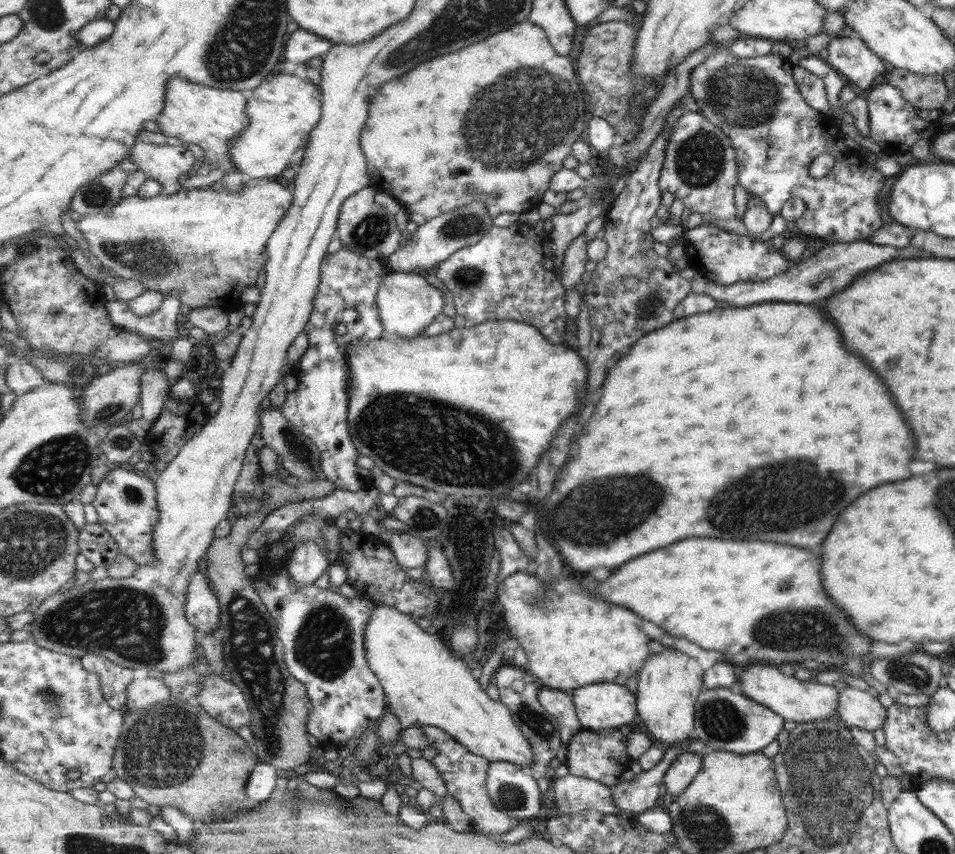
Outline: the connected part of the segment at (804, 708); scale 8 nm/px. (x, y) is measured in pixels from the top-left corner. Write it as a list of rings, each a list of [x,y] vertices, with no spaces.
[[[747,664],[743,670],[739,669],[739,672],[740,675],[736,678],[736,692],[775,711],[784,721],[792,721],[797,724],[837,717],[835,708],[837,708],[839,692],[838,688],[833,685],[827,686],[827,684],[817,682],[813,684],[808,677],[800,680],[793,676],[786,676],[779,671],[777,665],[772,664]]]

